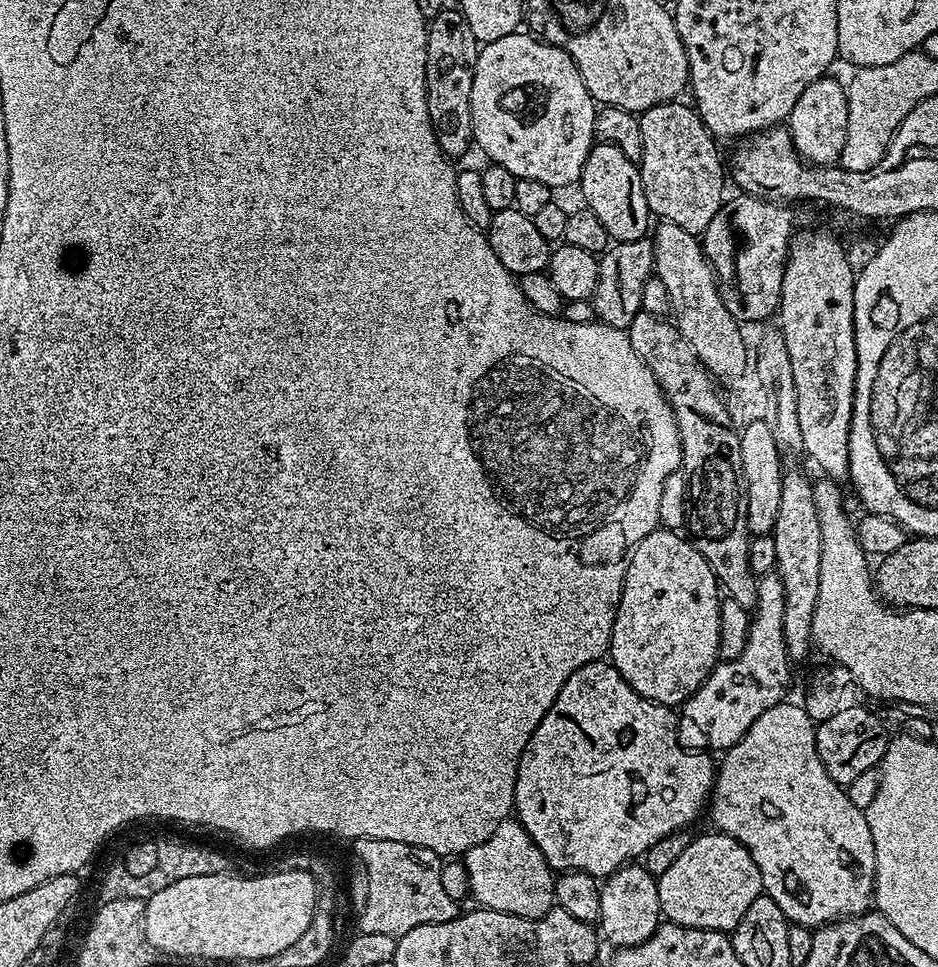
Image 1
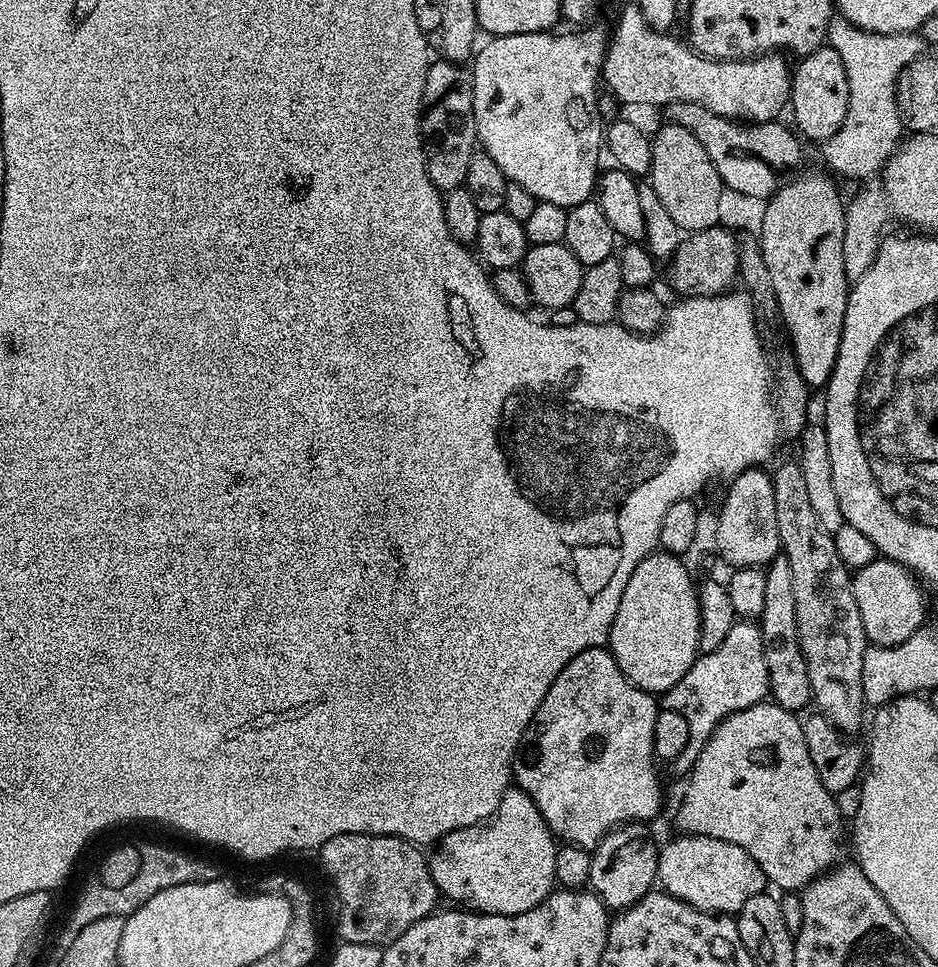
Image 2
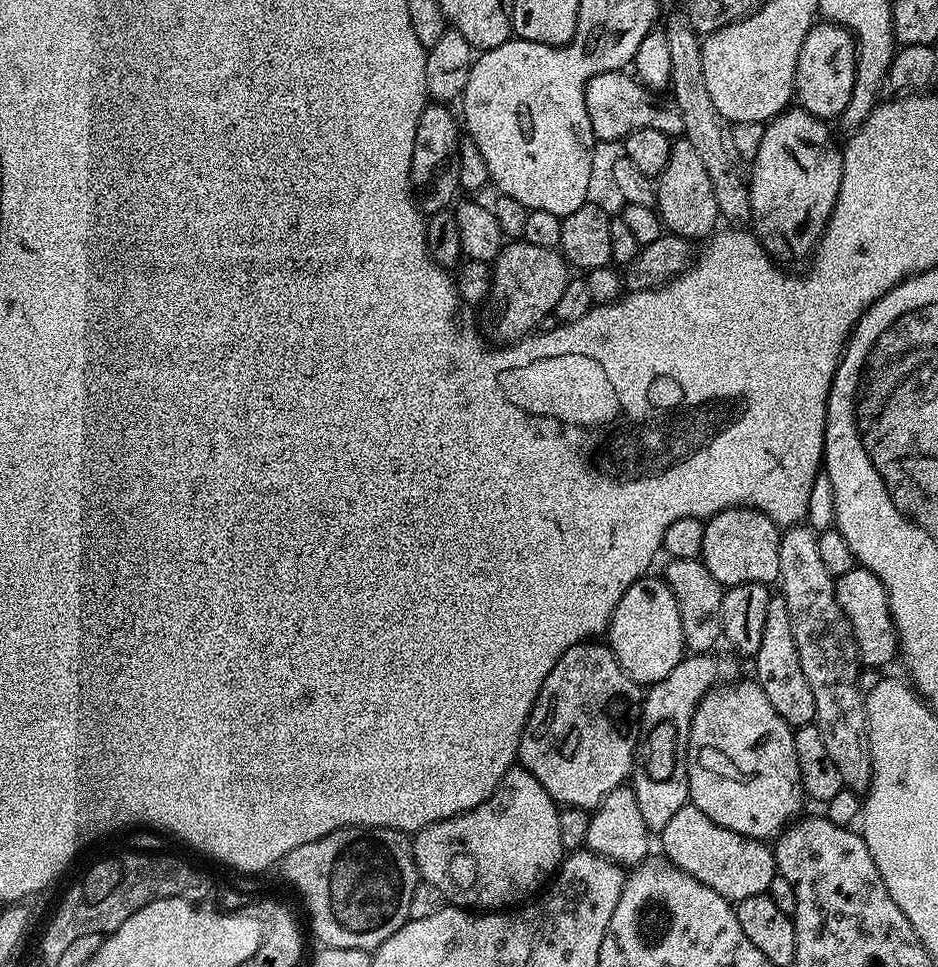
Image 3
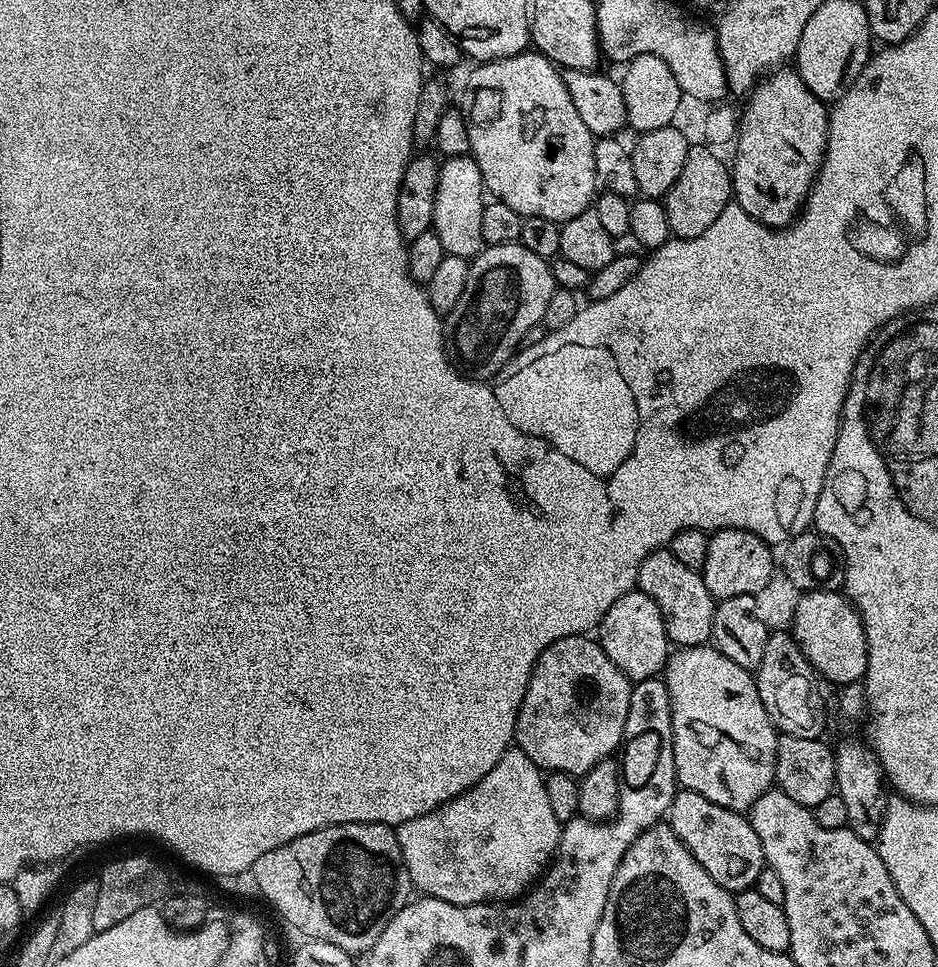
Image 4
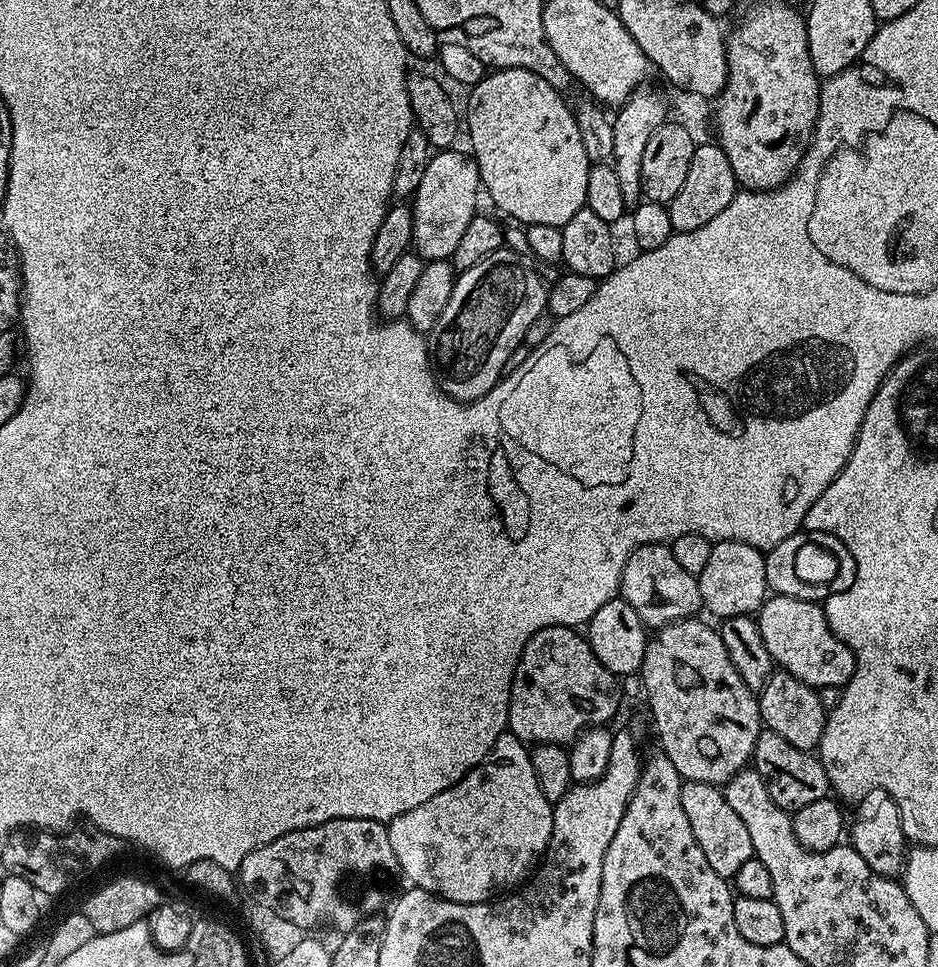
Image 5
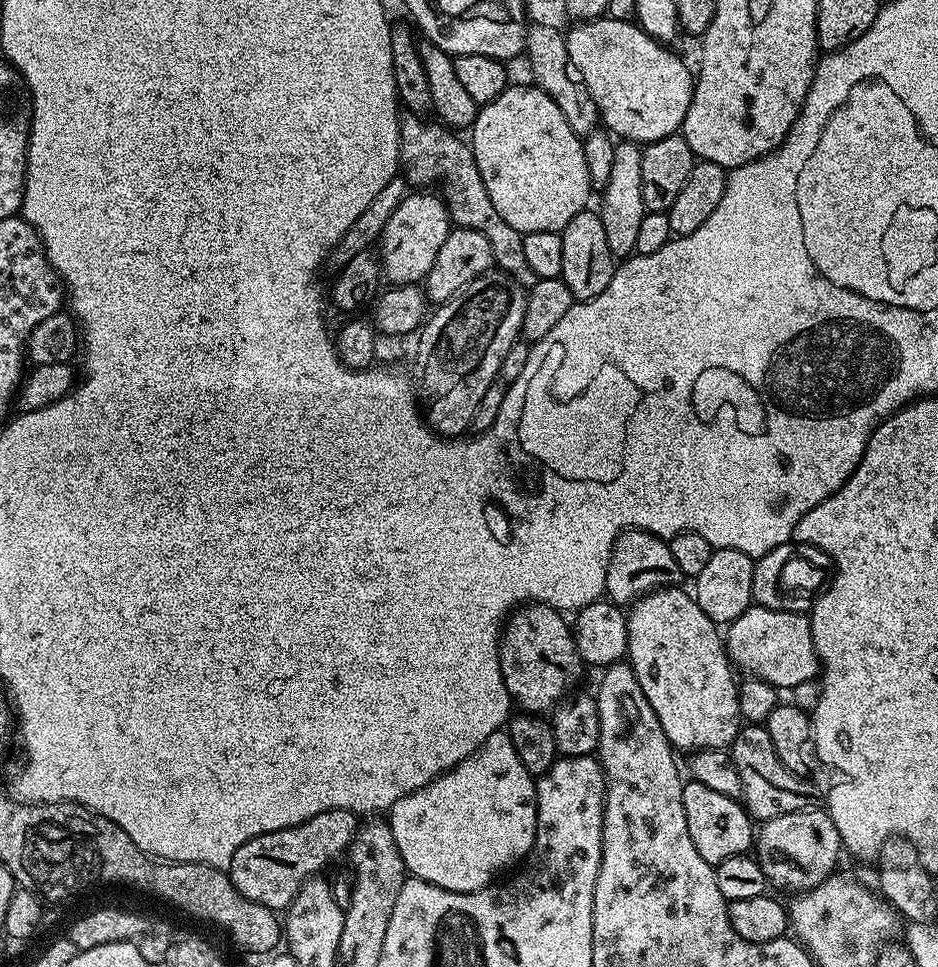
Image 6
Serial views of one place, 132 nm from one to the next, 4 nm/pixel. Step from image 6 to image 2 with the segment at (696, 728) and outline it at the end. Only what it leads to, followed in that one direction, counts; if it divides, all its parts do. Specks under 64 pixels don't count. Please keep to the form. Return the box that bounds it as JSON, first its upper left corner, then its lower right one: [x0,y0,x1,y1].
[676,702,845,894]

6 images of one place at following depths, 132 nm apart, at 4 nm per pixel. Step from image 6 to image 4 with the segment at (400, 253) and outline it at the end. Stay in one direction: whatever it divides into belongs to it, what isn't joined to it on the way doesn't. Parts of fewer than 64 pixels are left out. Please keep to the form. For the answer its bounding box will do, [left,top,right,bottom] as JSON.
[431,156,486,261]

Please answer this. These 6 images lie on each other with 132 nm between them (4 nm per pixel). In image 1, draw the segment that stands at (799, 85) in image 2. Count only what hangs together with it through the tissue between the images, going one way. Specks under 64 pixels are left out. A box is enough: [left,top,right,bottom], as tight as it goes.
[786,74,848,166]

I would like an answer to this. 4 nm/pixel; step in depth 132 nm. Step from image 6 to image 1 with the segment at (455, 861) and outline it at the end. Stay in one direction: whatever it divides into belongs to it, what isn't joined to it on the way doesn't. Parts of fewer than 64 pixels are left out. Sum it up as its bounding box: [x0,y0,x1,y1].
[462,818,555,920]

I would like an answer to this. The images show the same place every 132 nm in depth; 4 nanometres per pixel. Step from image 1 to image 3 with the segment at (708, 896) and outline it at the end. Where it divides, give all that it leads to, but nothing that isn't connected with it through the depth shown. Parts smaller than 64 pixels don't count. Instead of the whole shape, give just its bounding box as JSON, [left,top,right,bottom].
[658,802,777,902]

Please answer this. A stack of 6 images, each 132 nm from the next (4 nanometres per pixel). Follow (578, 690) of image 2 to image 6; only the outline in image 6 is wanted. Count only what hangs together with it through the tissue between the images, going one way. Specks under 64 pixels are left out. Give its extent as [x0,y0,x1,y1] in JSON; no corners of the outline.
[500,604,586,714]

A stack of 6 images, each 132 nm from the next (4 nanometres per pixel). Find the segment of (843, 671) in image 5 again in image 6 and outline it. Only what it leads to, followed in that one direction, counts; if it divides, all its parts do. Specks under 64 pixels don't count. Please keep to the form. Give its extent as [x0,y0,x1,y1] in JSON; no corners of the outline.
[726,606,821,690]

